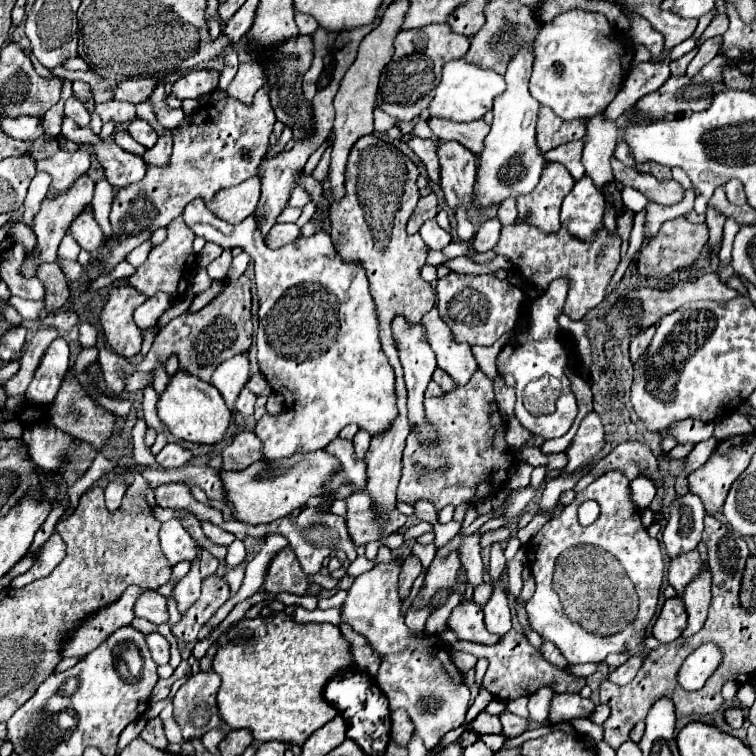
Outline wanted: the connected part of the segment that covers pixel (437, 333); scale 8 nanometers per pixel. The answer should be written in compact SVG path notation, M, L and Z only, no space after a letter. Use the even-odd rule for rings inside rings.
M436 306L424 314L420 324L424 328L426 342L438 356L438 368L452 376L456 386L464 386L478 368L468 344L460 344L452 338L452 330L446 322L440 320Z

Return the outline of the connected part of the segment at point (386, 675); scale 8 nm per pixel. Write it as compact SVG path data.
M376 564L372 570L354 578L354 584L348 588L346 602L342 604L342 622L350 624L358 634L366 636L372 648L382 656L376 682L382 688L382 692L386 690L384 694L390 702L390 710L404 708L416 726L416 734L424 740L424 746L432 750L446 732L464 724L466 710L470 708L470 690L464 684L462 674L454 666L450 650L444 648L444 644L438 642L436 636L428 636L426 632L416 636L416 634L410 634L410 630L406 628L404 616L400 614L402 600L398 598L398 574L400 574L398 564Z

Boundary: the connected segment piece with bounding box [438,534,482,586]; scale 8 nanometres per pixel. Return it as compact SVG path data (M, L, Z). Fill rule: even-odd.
M457 534L445 546L438 550L438 556L446 556L454 548L460 550L460 560L462 560L462 566L466 568L468 582L472 586L482 584L482 558L480 558L480 544L478 544L478 540L480 540L478 534L472 534L472 536Z

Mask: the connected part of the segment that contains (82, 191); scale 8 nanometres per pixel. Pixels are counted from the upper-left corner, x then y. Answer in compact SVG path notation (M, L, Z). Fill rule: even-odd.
M82 176L80 180L74 182L74 186L72 186L66 194L62 194L62 196L58 196L58 198L54 198L54 200L44 200L42 210L38 212L36 224L34 224L36 246L34 246L34 250L26 256L26 260L24 260L24 264L22 264L22 276L32 278L32 276L36 276L36 268L38 268L40 264L44 264L44 262L56 262L56 252L58 252L60 240L62 240L64 234L68 232L72 220L74 220L78 214L82 214L84 208L92 202L92 196L94 196L94 182L92 182L88 176Z

